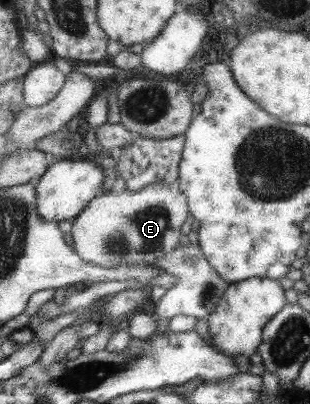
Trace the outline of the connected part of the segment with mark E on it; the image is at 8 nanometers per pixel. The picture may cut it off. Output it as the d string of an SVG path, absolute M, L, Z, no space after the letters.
M150 183L140 191L121 189L119 192L104 192L100 197L92 199L71 223L72 247L78 257L88 264L116 268L122 265L154 264L159 257L174 251L180 235L180 225L188 217L187 201L182 191L172 193L168 187L162 187L162 184L164 183Z

